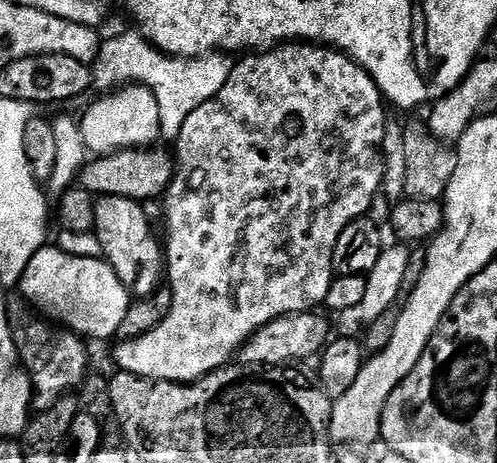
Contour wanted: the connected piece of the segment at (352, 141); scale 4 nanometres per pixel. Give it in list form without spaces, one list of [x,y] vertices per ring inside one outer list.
[[[294,40],[288,44],[274,46],[272,50],[253,52],[242,58],[245,59],[243,59],[242,62],[238,61],[236,65],[234,65],[230,78],[223,85],[223,88],[219,89],[218,94],[213,99],[207,100],[205,104],[199,105],[199,108],[196,108],[195,112],[191,113],[191,116],[188,116],[186,123],[183,124],[182,131],[179,132],[179,136],[175,141],[175,147],[177,147],[177,150],[175,149],[175,173],[173,175],[173,182],[163,195],[163,203],[165,202],[165,226],[169,229],[169,242],[167,238],[167,286],[168,289],[173,291],[173,303],[171,304],[171,312],[169,315],[167,315],[155,329],[151,332],[147,332],[143,336],[131,338],[120,343],[122,346],[117,350],[117,362],[121,365],[118,367],[120,367],[124,373],[133,373],[135,376],[153,379],[157,382],[194,383],[208,376],[213,370],[217,370],[226,365],[257,330],[263,328],[267,324],[271,324],[275,319],[282,318],[288,314],[304,314],[306,312],[316,311],[318,309],[317,305],[321,306],[322,303],[324,303],[325,297],[328,295],[335,279],[333,253],[335,252],[336,242],[339,240],[340,234],[343,233],[349,223],[355,222],[362,216],[370,213],[368,210],[369,205],[373,202],[373,193],[378,193],[378,175],[376,178],[375,175],[368,174],[365,170],[357,170],[364,164],[365,157],[368,156],[369,149],[373,146],[373,133],[377,130],[377,117],[381,114],[383,102],[381,89],[375,85],[371,75],[369,75],[362,66],[358,66],[353,59],[348,58],[346,54],[341,53],[341,51],[336,48],[330,48],[324,44],[306,44],[301,40]]]

